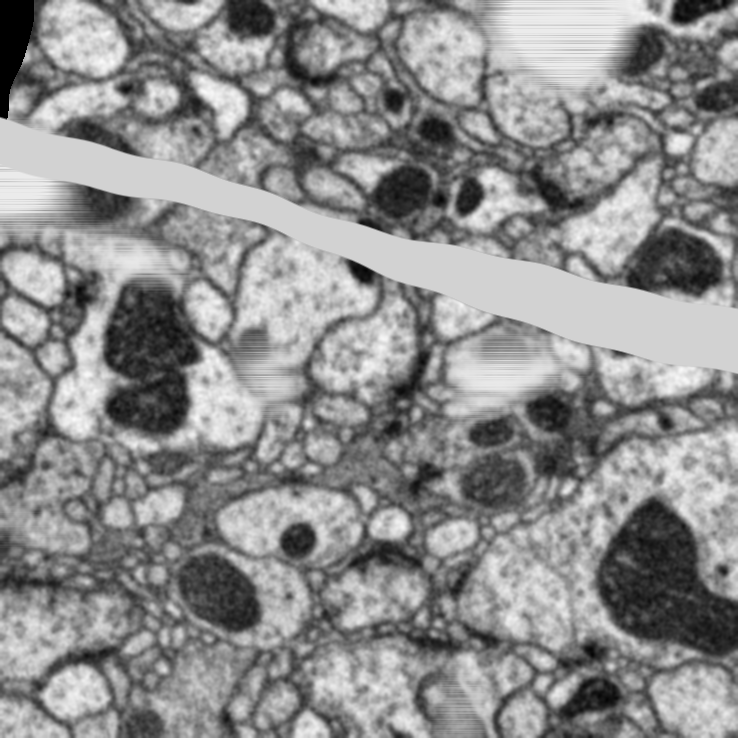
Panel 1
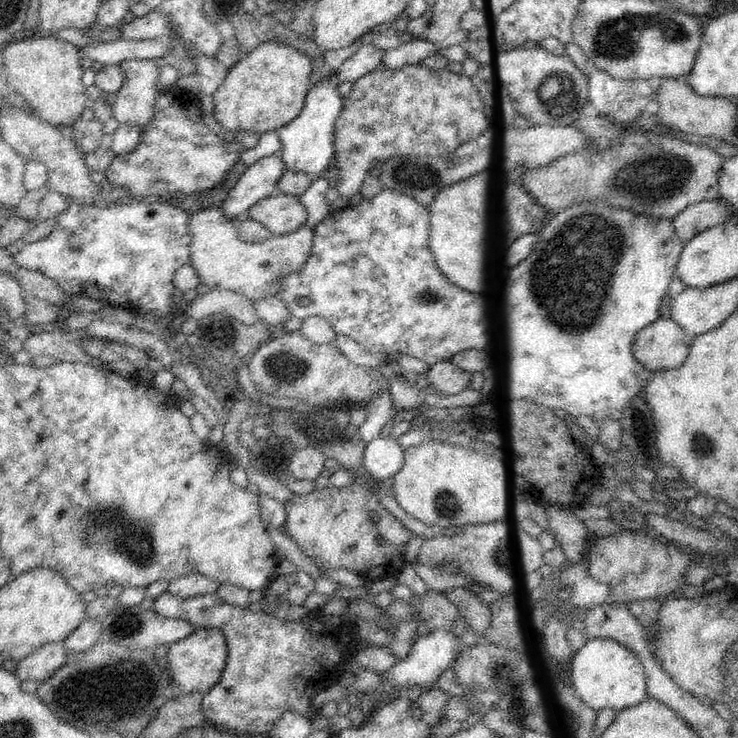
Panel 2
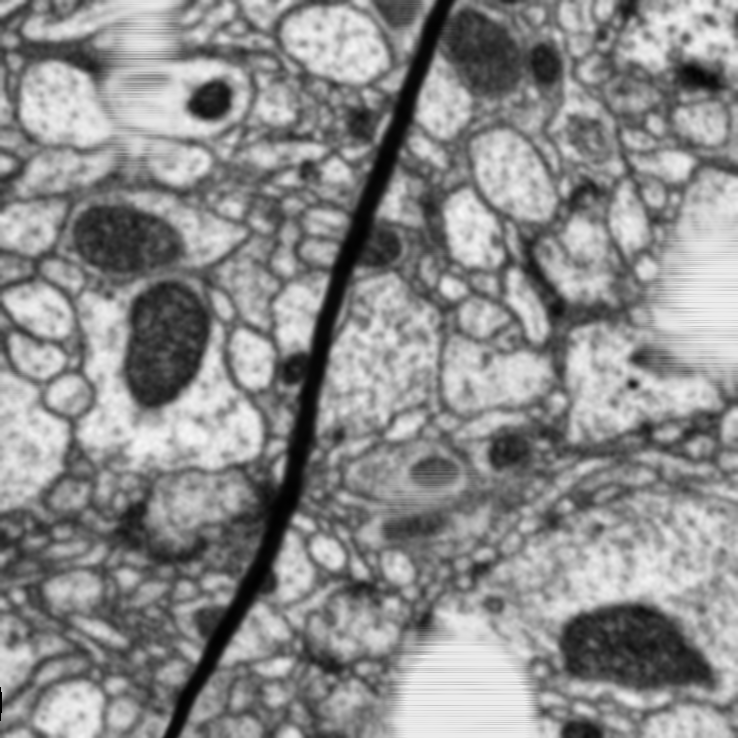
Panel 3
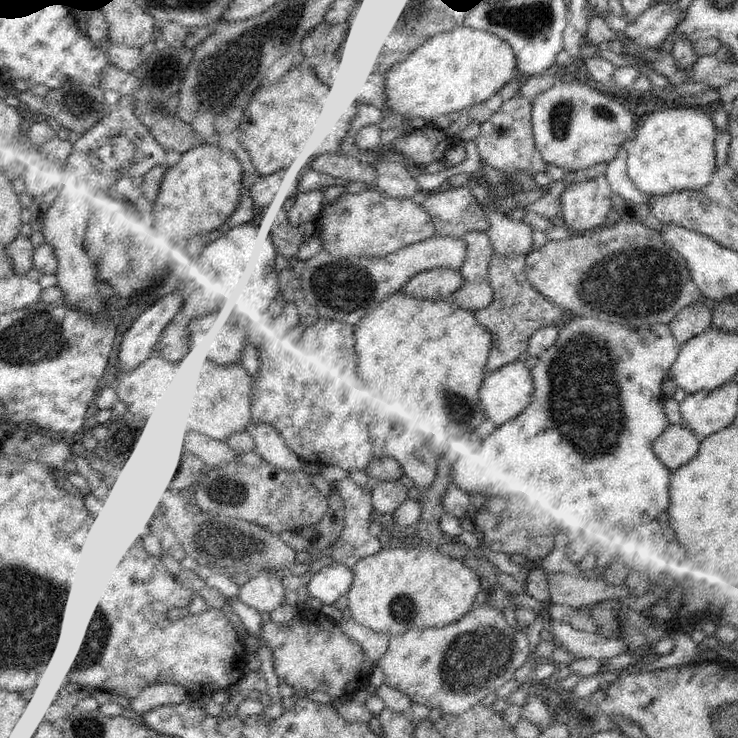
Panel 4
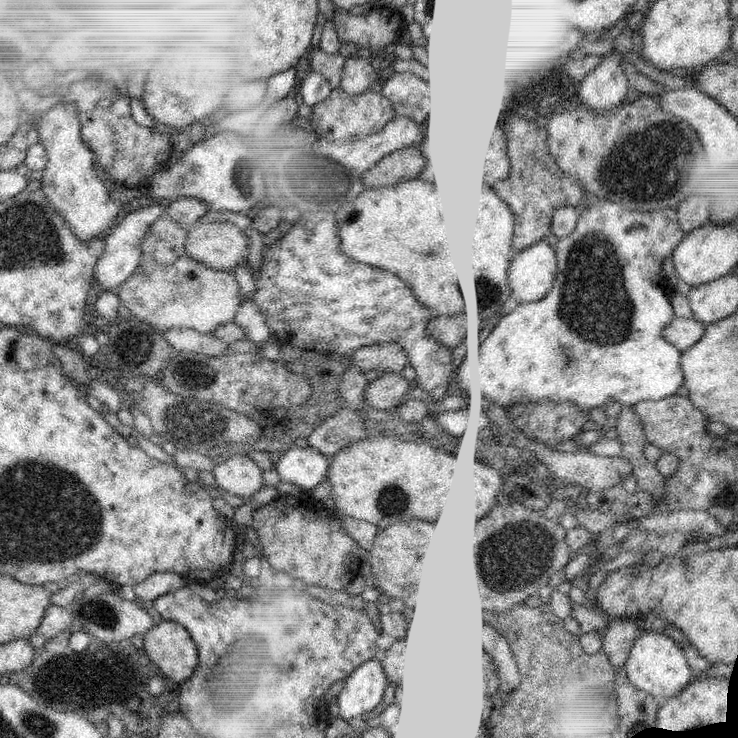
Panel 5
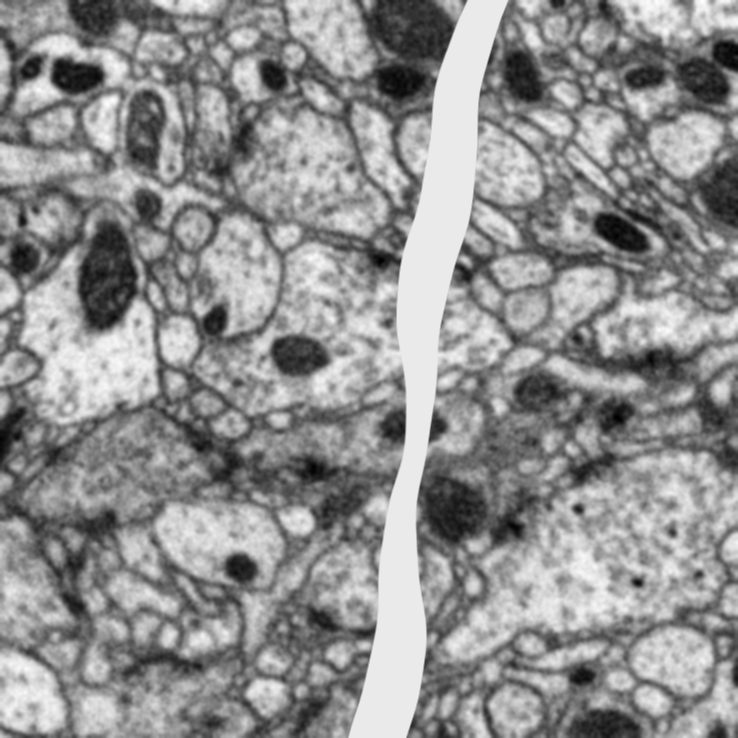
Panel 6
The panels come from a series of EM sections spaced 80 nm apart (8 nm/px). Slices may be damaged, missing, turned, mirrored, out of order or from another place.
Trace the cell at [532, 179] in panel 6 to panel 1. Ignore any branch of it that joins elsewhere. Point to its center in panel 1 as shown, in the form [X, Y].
[527, 109]

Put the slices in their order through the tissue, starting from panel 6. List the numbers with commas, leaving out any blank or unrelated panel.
6, 2, 3, 4, 5, 1

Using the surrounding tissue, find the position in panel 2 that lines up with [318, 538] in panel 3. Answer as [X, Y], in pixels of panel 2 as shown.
[388, 447]

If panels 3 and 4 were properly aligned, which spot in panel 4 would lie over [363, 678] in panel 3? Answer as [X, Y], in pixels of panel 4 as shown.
[306, 705]

